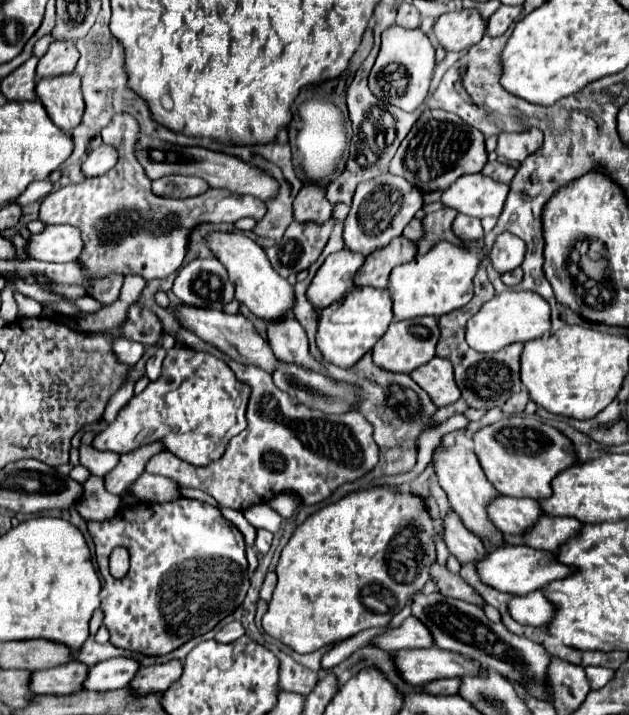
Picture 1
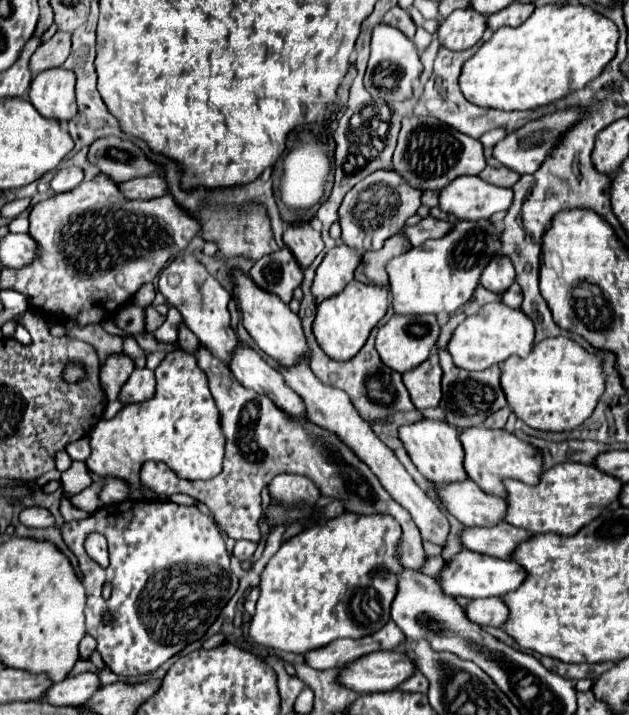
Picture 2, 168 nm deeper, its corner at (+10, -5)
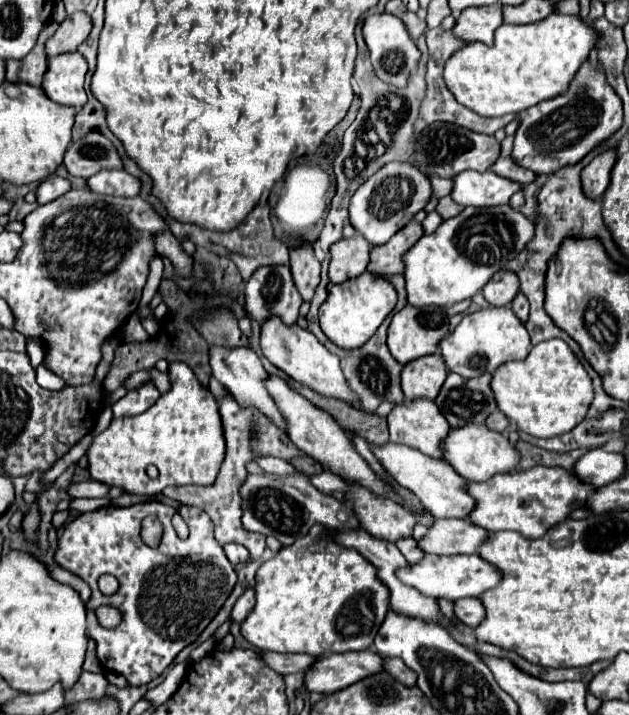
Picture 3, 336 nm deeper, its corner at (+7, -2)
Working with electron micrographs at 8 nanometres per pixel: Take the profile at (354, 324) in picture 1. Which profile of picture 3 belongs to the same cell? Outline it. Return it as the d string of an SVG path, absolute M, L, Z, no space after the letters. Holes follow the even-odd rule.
M365 271L355 279L329 287L329 297L319 309L319 323L323 333L337 347L355 349L361 347L365 341L369 341L369 337L379 329L383 319L393 311L395 303L397 303L395 287L385 277Z

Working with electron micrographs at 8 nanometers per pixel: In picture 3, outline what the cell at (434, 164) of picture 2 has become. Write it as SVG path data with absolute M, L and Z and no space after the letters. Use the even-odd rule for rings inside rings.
M435 121L433 125L427 125L421 131L421 135L415 135L413 163L427 177L437 175L437 177L453 179L457 173L461 173L465 169L473 169L473 171L481 171L481 173L487 171L493 165L493 161L499 157L499 149L501 149L501 145L495 141L495 137L457 127L453 123Z

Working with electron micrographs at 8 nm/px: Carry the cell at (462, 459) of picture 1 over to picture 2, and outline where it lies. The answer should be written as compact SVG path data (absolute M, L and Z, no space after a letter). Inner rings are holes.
M422 418L414 424L406 424L398 428L398 438L404 444L410 460L414 466L420 470L420 474L434 482L434 484L444 484L450 480L464 480L468 478L466 472L462 472L462 444L458 440L456 428L450 428L444 420L428 420Z

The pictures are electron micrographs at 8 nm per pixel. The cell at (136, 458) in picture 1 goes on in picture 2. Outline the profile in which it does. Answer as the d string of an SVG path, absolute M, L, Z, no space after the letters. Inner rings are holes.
M102 478L98 482L94 482L92 486L88 486L86 490L82 490L80 494L72 496L72 506L78 508L78 510L84 510L84 512L96 512L100 508L98 504L98 484L102 484Z

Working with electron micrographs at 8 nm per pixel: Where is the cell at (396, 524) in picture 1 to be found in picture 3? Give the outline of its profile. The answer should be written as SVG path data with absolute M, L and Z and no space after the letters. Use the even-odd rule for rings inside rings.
M315 525L305 537L283 547L273 559L259 567L255 585L257 603L249 617L241 623L241 633L249 643L263 651L309 655L363 651L373 645L373 639L389 611L389 587L385 587L377 577L375 565L365 561L365 557L361 557L355 549L337 545L327 533L331 531L323 525Z

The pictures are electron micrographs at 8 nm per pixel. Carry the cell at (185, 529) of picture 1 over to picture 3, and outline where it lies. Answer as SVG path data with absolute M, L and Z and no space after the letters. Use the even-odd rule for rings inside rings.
M159 501L137 503L131 507L107 505L107 507L101 507L91 513L81 513L79 517L75 517L73 521L67 523L67 527L59 539L55 561L61 567L65 567L67 571L71 571L71 573L79 575L83 581L87 581L93 591L87 601L87 607L89 607L87 633L91 639L97 641L97 657L105 671L123 675L129 685L145 685L145 683L157 679L173 663L173 659L179 655L179 651L183 651L189 643L193 643L201 635L201 631L213 621L213 617L223 607L225 599L229 597L229 593L233 591L233 587L237 583L237 573L235 573L233 565L225 557L223 547L213 537L215 525L213 525L211 517L203 509L197 509L193 505L183 505L179 509L179 513L189 527L187 539L181 539L171 523L175 509L171 505L165 505ZM149 515L155 515L163 525L163 537L161 537L159 547L147 547L141 539L141 523ZM103 573L111 573L117 577L117 581L119 581L117 593L103 595L97 589L97 579ZM99 605L117 607L123 613L121 625L115 629L103 629L95 617L95 609Z

